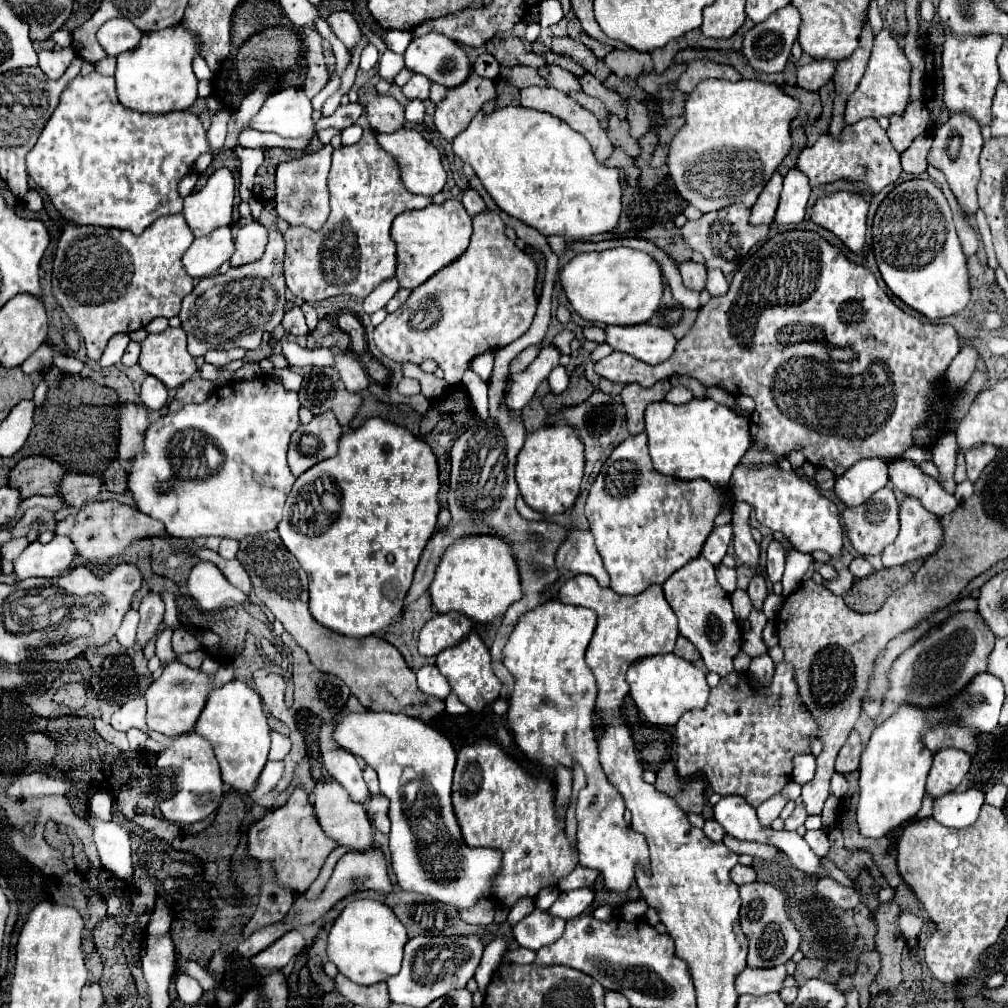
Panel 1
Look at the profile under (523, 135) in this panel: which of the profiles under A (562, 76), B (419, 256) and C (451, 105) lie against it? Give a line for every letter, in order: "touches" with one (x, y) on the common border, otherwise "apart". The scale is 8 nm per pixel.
A: apart
B: apart
C: touches (465, 126)

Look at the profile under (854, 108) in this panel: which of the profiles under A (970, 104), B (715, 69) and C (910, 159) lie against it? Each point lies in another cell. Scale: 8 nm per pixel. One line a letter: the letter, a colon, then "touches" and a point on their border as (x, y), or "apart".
A: apart
B: apart
C: apart

